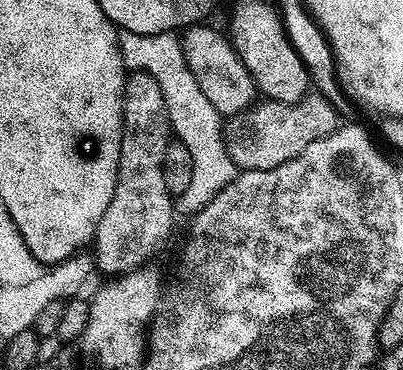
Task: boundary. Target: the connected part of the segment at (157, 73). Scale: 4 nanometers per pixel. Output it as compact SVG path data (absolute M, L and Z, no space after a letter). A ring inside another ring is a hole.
M123 30L118 35L118 47L122 53L123 66L144 69L160 84L173 137L182 142L188 152L192 152L192 180L184 192L177 194L176 210L179 215L193 216L203 210L228 184L232 184L232 180L240 173L232 156L228 156L222 140L223 115L209 102L208 96L204 96L200 84L196 84L196 76L192 76L192 68L188 68L188 60L184 60L177 33L141 34Z

